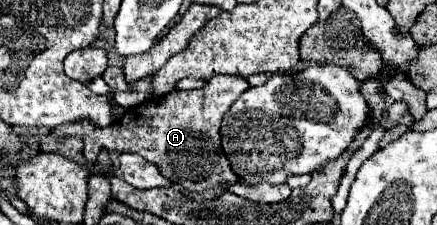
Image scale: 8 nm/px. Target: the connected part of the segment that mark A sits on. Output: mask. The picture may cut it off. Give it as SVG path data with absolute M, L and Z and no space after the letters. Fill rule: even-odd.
M213 76L205 82L199 90L181 90L181 92L169 92L167 96L159 96L155 100L143 102L131 110L127 110L115 124L107 128L85 128L79 132L77 126L57 126L51 130L51 136L65 138L65 136L77 136L83 140L83 154L89 162L97 158L101 148L109 152L135 152L149 162L153 162L159 172L175 182L177 186L183 186L191 192L207 192L221 188L229 182L241 182L241 178L231 170L227 156L221 150L221 134L219 126L229 110L229 106L235 102L237 96L241 96L249 88L249 82L245 78L237 76Z

